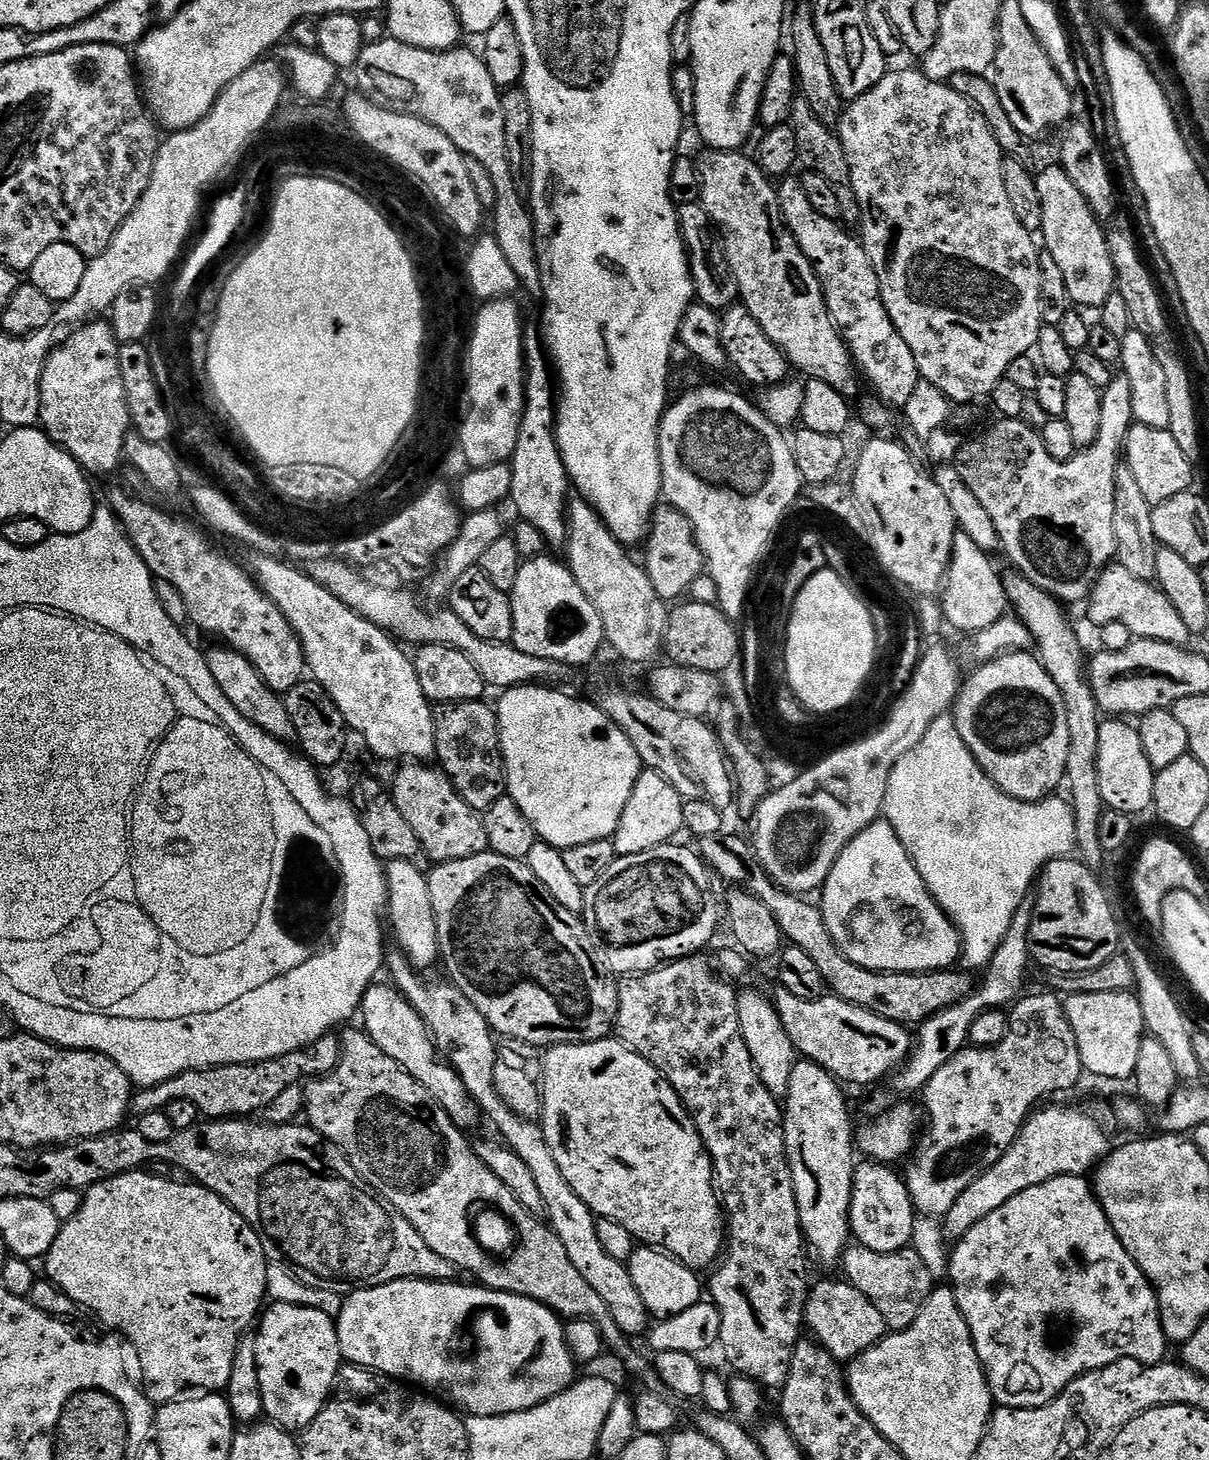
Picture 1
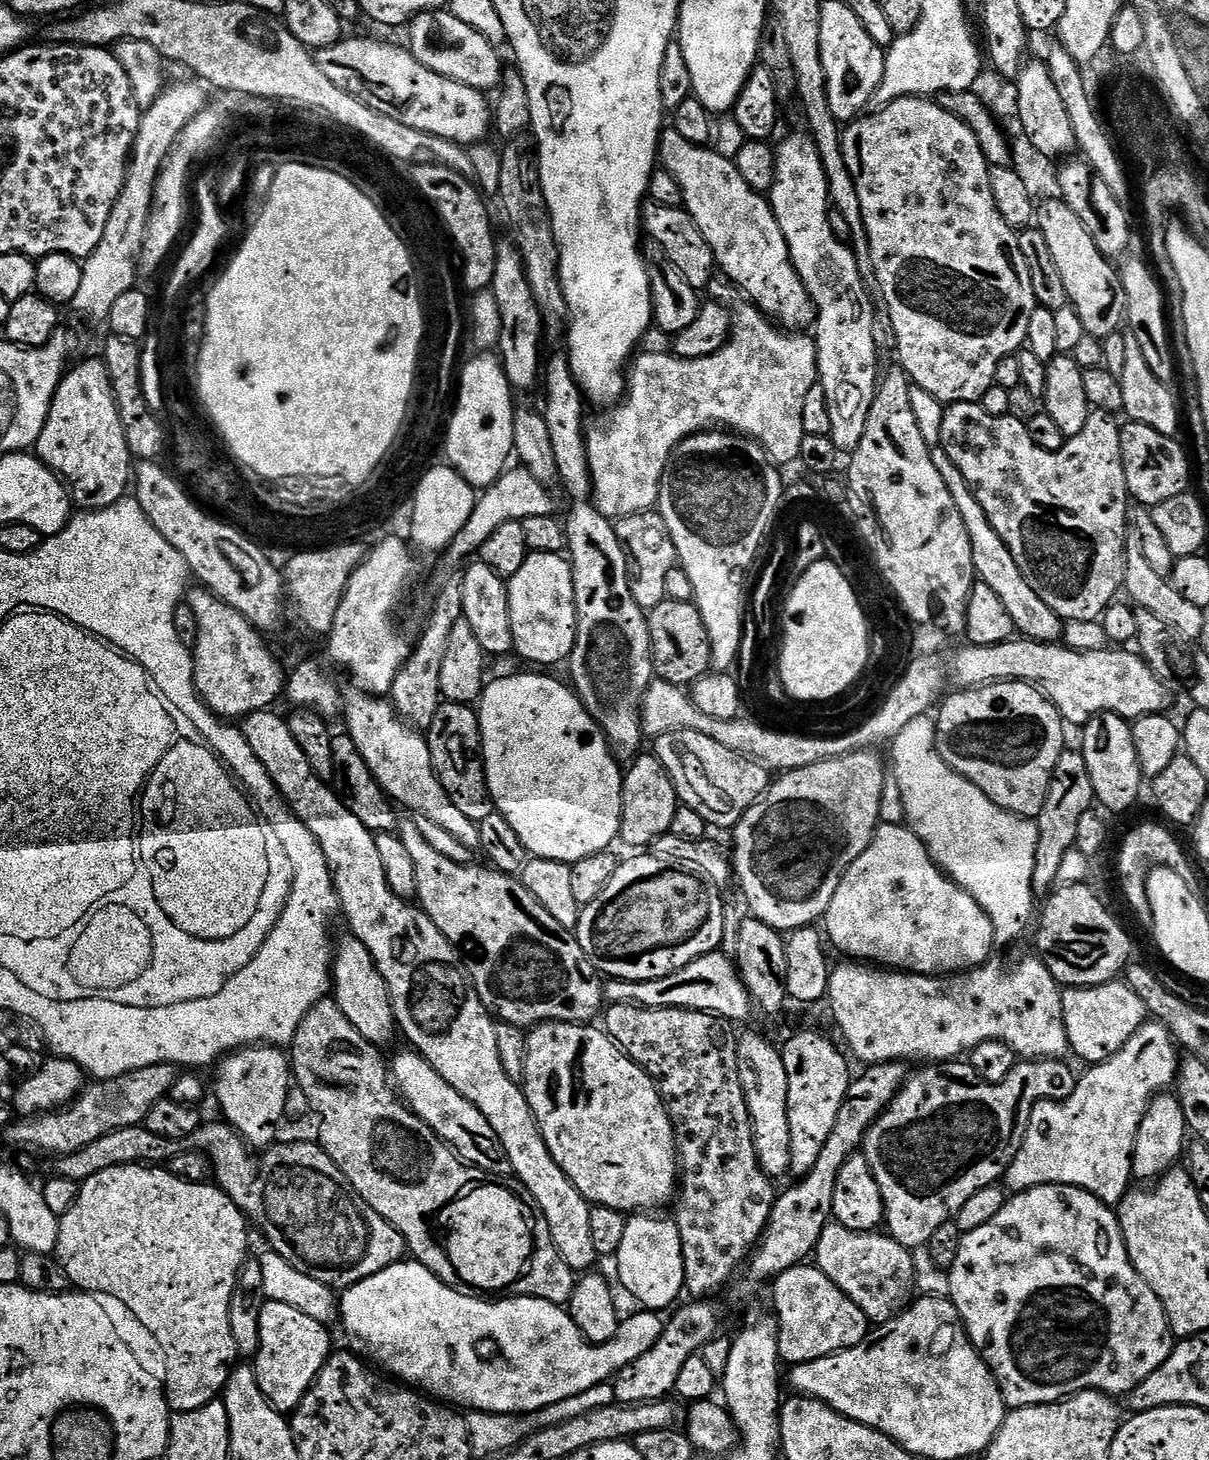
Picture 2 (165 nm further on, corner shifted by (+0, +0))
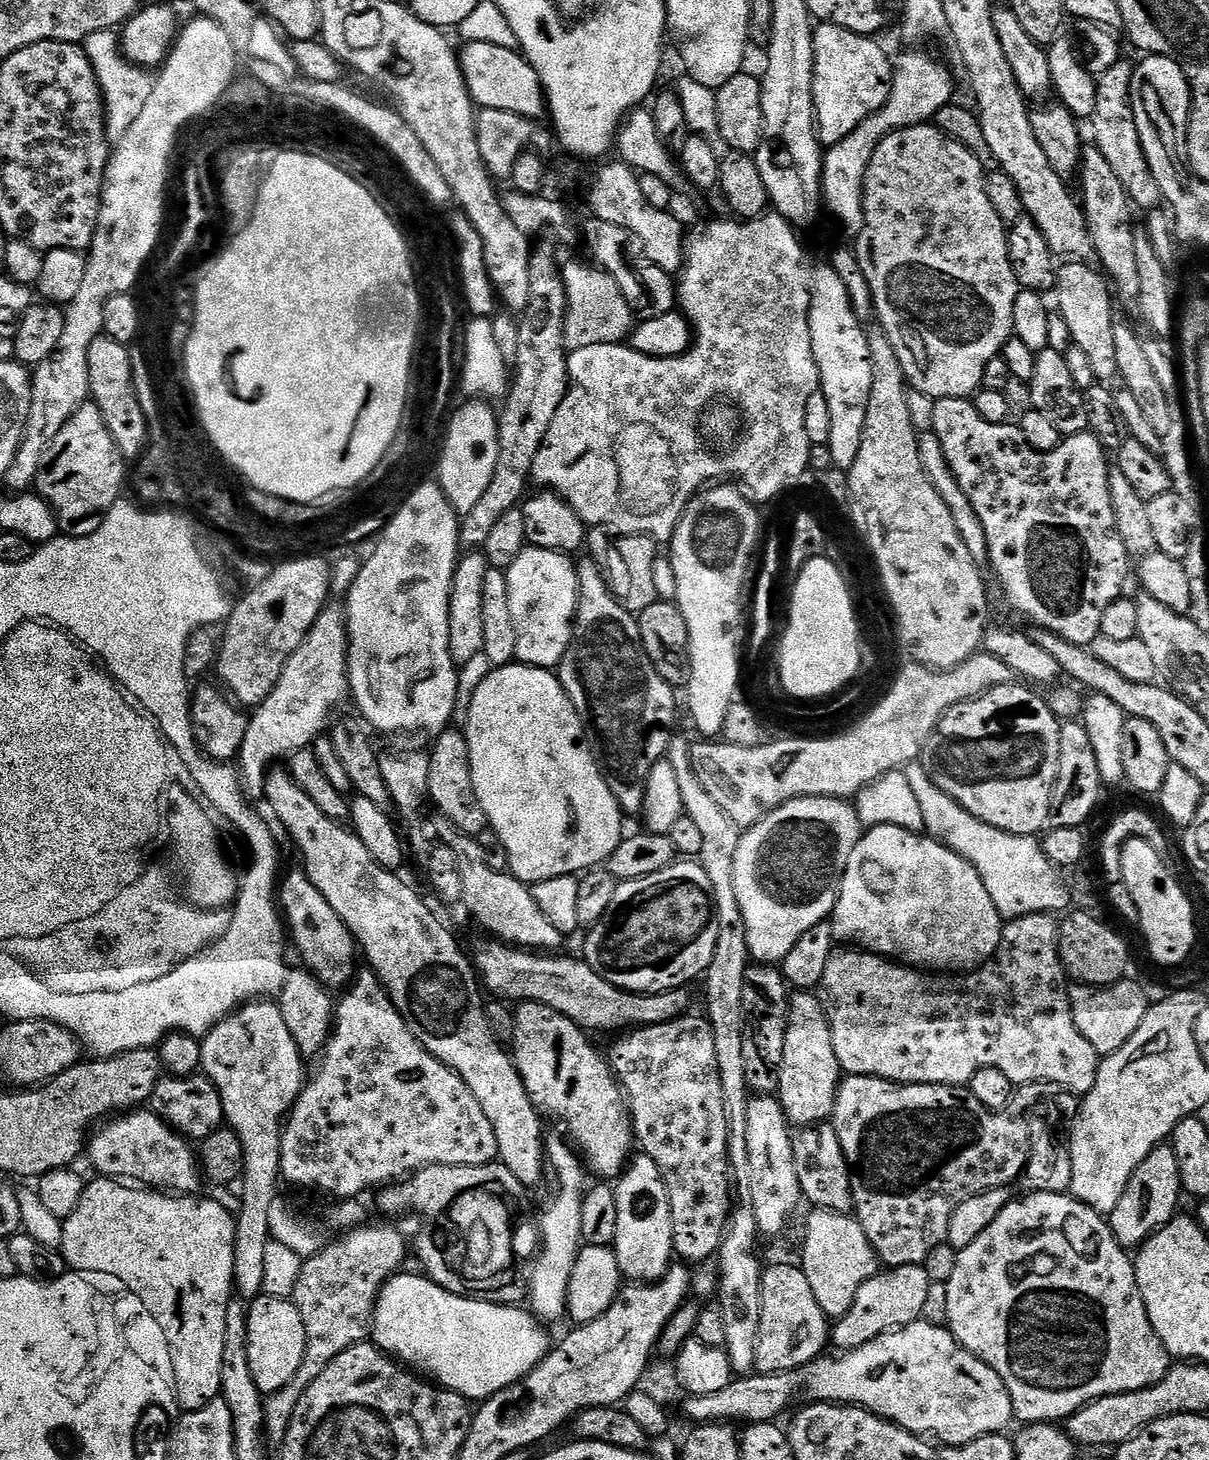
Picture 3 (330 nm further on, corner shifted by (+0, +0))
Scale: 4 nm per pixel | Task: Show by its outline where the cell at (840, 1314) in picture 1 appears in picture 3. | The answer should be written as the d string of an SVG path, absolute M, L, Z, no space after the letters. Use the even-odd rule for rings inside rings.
M776 1264L773 1268L770 1266L764 1268L764 1277L762 1278L762 1318L760 1319L760 1329L758 1330L758 1350L756 1351L755 1371L761 1376L775 1376L778 1372L793 1372L795 1368L803 1368L804 1365L812 1363L821 1355L824 1347L830 1344L830 1321L828 1316L818 1306L818 1298L814 1298L814 1290L810 1290L810 1281L806 1279L803 1267L792 1264Z

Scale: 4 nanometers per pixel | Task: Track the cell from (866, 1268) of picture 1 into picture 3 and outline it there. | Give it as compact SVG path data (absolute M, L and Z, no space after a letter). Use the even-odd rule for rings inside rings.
M821 1208L809 1213L804 1224L802 1267L810 1281L810 1290L814 1290L814 1298L818 1298L818 1306L822 1306L829 1321L835 1322L848 1313L850 1306L854 1306L854 1298L858 1298L862 1285L876 1275L878 1257L870 1238L866 1238L862 1226L851 1215Z

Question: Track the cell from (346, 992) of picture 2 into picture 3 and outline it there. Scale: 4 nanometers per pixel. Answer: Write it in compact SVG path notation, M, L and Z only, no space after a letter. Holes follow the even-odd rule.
M302 870L292 872L281 879L278 884L278 904L287 931L290 933L290 944L296 947L301 956L303 967L307 968L324 983L329 990L347 989L357 975L356 956L358 960L358 945L352 936L352 931L334 914L334 906L322 898L322 893L308 875Z

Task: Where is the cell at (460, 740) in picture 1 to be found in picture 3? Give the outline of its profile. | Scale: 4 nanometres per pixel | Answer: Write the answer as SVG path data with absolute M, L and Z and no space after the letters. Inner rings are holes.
M449 726L435 737L436 745L430 748L430 778L428 799L431 807L441 812L443 819L465 836L479 837L489 831L488 819L478 802L474 778L470 770L467 735L459 727Z

